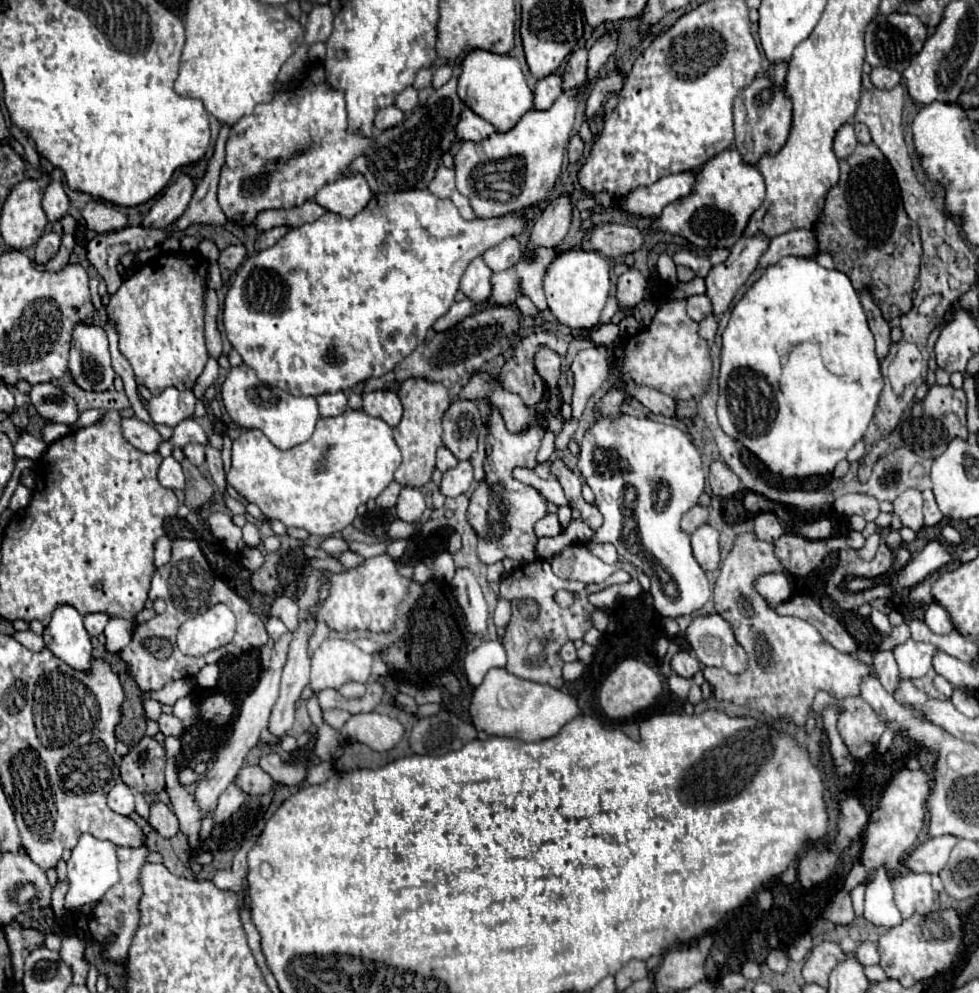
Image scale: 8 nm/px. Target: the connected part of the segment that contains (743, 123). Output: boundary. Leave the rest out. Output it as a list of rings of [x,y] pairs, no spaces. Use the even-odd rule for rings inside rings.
[[[757,77],[749,87],[739,91],[733,103],[735,115],[735,145],[743,159],[755,165],[763,153],[777,153],[791,129],[791,101],[785,97],[783,89],[777,87],[767,77]]]

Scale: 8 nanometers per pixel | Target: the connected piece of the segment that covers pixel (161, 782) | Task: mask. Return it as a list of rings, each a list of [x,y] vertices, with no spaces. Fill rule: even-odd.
[[[143,737],[125,757],[121,763],[121,779],[125,785],[129,785],[131,789],[143,793],[143,795],[159,795],[165,789],[165,763],[167,763],[167,755],[163,745],[159,745],[155,739],[151,737]]]

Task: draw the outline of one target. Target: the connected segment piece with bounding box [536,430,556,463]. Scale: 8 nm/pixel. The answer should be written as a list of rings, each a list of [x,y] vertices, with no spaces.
[[[547,430],[536,457],[538,463],[549,461],[550,456],[554,450],[555,439],[555,435],[551,433],[551,431]]]

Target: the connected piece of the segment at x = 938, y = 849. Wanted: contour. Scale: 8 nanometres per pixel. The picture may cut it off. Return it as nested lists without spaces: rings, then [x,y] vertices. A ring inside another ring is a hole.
[[[941,835],[927,839],[909,855],[909,867],[915,873],[939,873],[947,861],[949,853],[959,839],[953,835]]]

